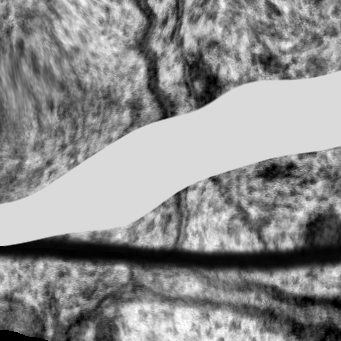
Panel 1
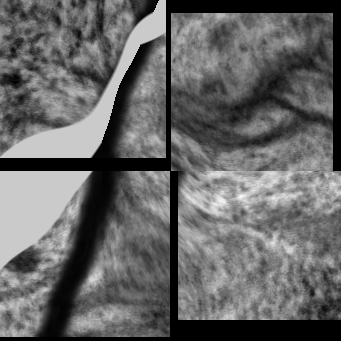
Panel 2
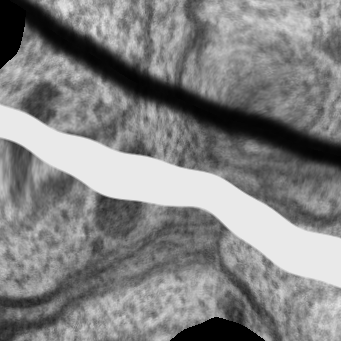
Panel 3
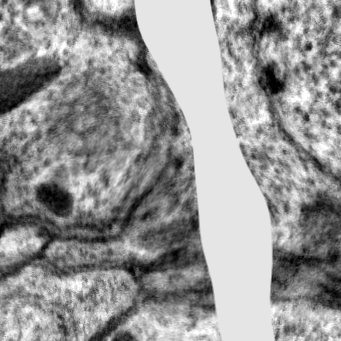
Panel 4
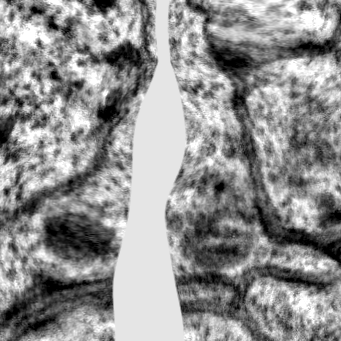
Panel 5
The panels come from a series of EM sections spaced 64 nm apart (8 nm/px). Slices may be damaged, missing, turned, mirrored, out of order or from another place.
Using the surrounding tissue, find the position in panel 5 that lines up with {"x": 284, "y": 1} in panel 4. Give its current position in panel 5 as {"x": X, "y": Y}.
{"x": 116, "y": 24}

